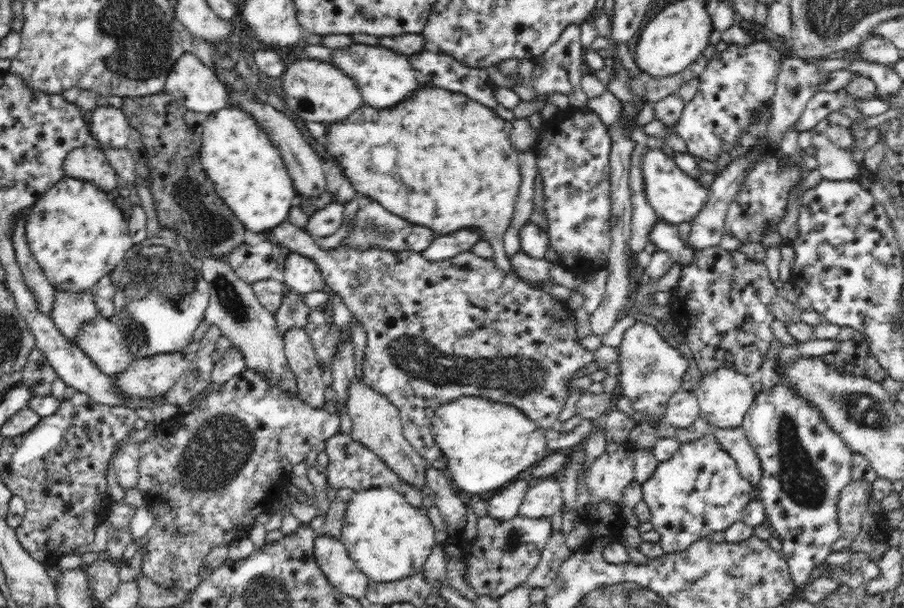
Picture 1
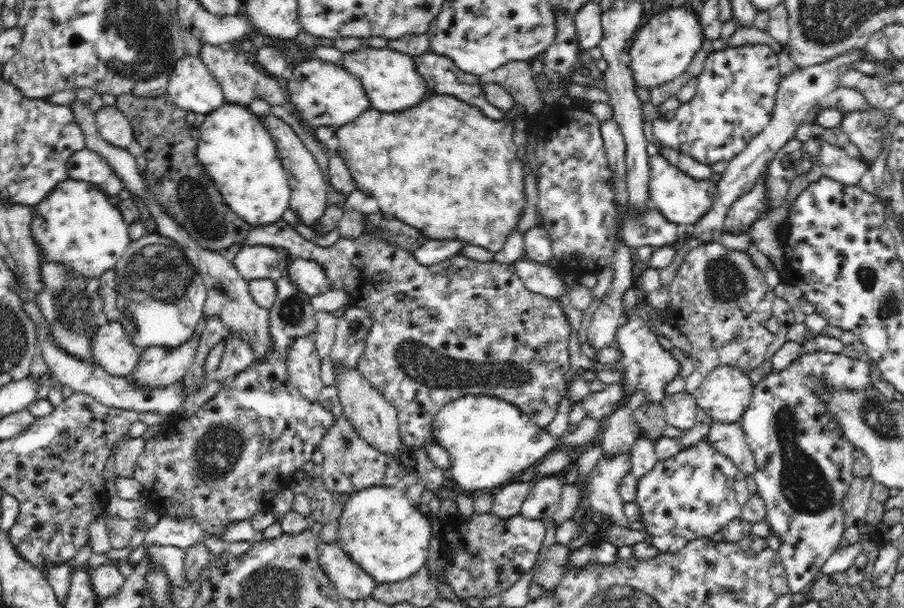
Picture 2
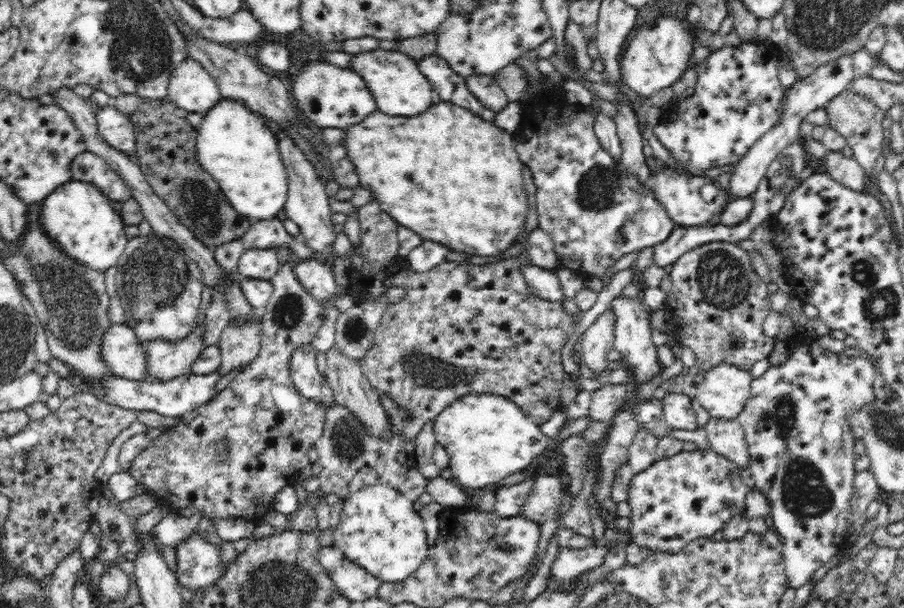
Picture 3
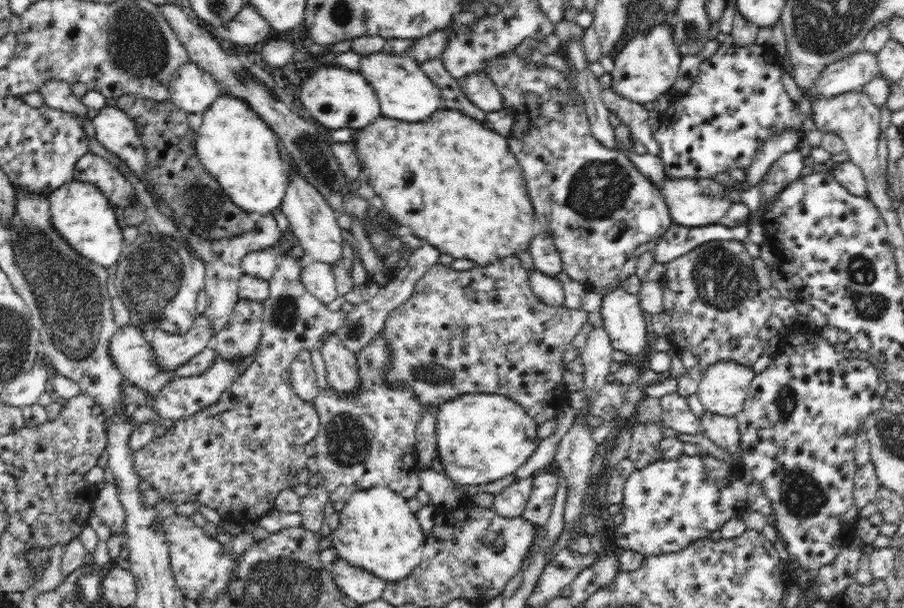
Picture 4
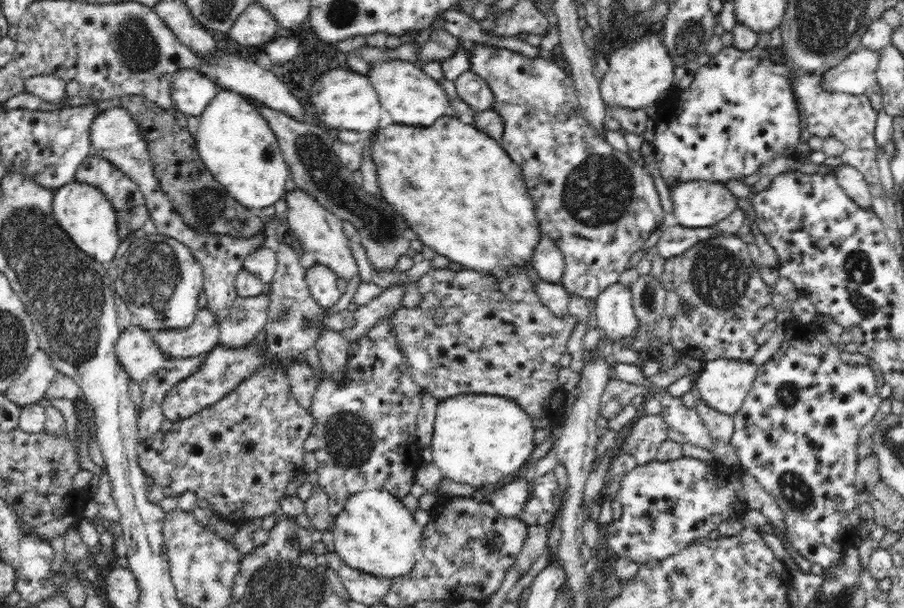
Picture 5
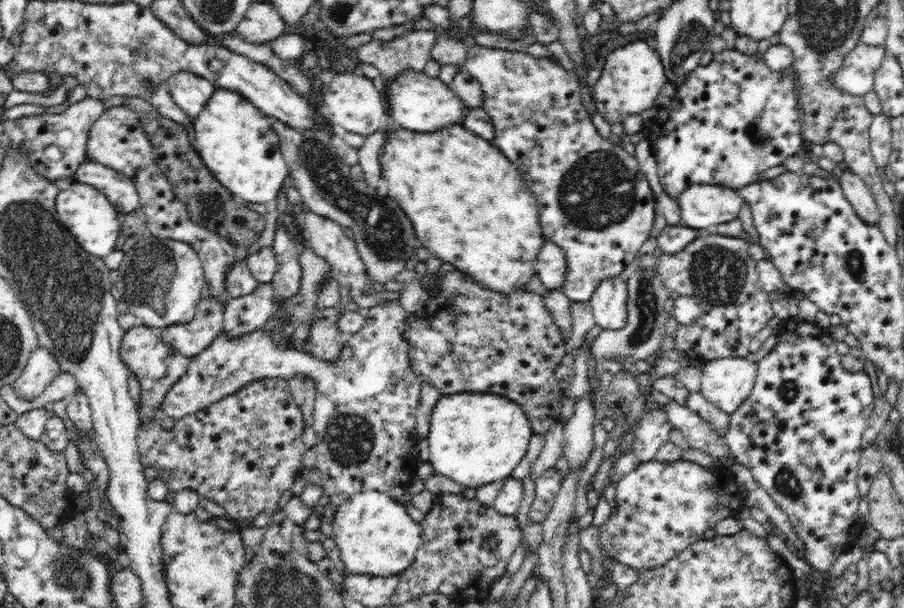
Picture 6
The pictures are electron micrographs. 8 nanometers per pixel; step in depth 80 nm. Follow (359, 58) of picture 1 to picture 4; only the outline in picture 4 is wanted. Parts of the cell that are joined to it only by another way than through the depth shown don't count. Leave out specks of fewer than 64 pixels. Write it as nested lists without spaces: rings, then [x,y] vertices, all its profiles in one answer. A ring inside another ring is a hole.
[[[372,53],[360,59],[360,73],[375,90],[383,117],[408,123],[425,122],[430,120],[436,111],[444,108],[441,88],[432,82],[412,57]]]

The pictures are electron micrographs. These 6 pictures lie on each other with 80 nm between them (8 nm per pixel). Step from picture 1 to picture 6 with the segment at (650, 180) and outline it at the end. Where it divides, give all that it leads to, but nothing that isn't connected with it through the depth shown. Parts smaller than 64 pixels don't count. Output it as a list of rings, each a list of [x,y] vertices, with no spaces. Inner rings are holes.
[[[710,184],[688,188],[678,198],[682,224],[698,230],[738,218],[745,204],[744,198],[738,192]]]

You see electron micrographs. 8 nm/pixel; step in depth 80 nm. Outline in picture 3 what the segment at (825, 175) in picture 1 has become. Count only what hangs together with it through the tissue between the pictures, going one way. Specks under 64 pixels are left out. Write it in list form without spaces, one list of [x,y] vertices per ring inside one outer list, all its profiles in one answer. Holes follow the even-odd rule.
[[[841,151],[828,152],[828,156],[822,160],[819,167],[840,185],[855,192],[865,191],[868,177],[865,175],[864,168],[853,158],[845,158]]]

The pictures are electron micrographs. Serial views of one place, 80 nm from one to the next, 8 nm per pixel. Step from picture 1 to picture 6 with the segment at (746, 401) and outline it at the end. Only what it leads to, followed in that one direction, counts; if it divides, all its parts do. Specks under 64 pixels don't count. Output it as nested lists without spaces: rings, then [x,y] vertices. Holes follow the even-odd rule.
[[[735,355],[707,361],[699,390],[704,398],[726,415],[734,413],[752,392],[757,366],[754,361]]]

